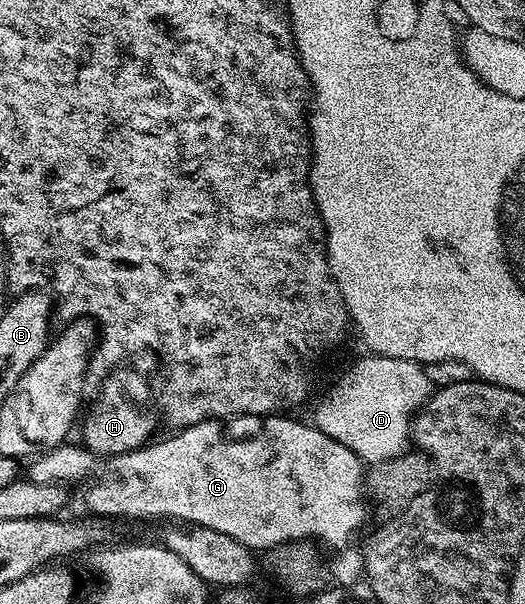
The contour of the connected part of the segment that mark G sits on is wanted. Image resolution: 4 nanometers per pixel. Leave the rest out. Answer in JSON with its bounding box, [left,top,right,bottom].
[29,414,367,586]

